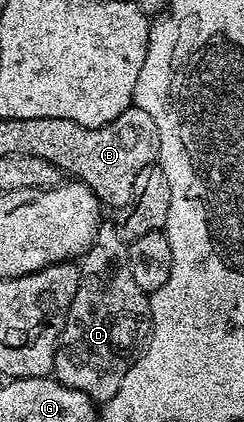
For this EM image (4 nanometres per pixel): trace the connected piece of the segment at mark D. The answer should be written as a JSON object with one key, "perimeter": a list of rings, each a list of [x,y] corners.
{"perimeter":[[[105,220],[98,225],[95,240],[79,265],[79,288],[75,288],[75,300],[71,300],[61,341],[57,344],[53,374],[67,388],[75,388],[91,396],[94,402],[104,404],[119,392],[123,376],[127,376],[149,340],[149,295],[135,284],[129,243],[119,236],[112,221]]]}

